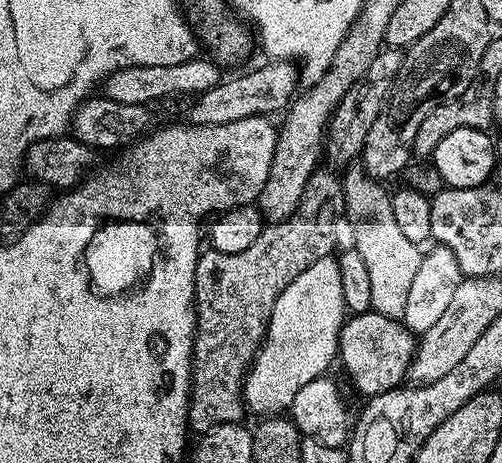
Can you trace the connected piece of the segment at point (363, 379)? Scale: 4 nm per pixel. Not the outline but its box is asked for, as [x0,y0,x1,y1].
[337,311,415,399]

